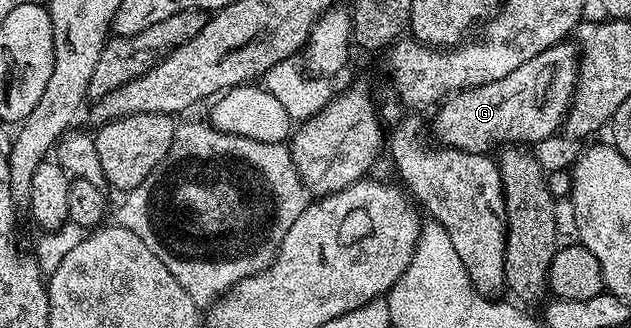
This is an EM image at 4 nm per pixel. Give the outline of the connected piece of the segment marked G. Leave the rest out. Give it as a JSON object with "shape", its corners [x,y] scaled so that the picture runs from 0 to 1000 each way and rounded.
{"shape":[[[891,128],[861,152],[861,165],[848,165],[848,177],[829,189],[829,201],[784,250],[716,284],[697,320],[700,329],[686,366],[691,436],[735,463],[773,466],[781,457],[775,451],[843,445],[861,421],[884,412],[902,348],[908,287],[914,277],[918,159],[903,134]]]}

